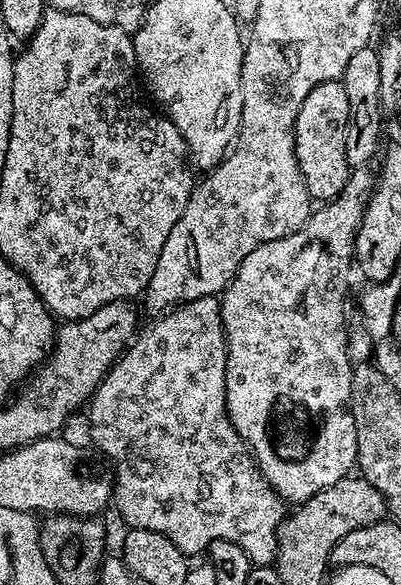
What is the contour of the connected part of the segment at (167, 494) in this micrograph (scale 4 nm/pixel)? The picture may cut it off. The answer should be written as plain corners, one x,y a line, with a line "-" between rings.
208,295
190,303
180,304
152,320
153,324
142,330
125,348
117,362
109,368
101,379
101,384
93,391
93,398
87,404
89,411
89,435
93,438
92,446
102,455
113,462
113,496
112,502
117,505
117,511
126,524
126,528
151,529
151,533
163,533
167,541
175,541
186,557
194,557
208,552
209,546
215,541
231,541
247,553
250,564
255,567
268,567
277,557
277,530
287,514
287,504
275,493
273,486
263,477
257,468
249,447
239,437
235,425
231,425
227,405
225,404
225,374
227,373
227,349
225,348
225,334
221,324
220,298

